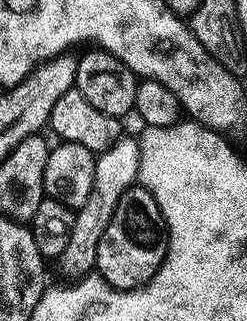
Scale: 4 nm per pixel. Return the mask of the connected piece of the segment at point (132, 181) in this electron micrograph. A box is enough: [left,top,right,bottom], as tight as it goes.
[62,136,138,279]

